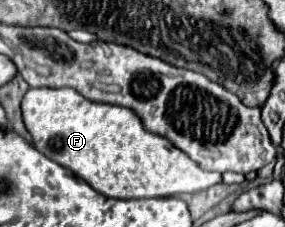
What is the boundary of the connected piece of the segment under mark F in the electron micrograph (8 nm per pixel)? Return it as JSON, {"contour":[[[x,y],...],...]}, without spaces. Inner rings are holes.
{"contour":[[[30,88],[22,100],[26,130],[36,150],[72,170],[110,198],[158,198],[206,190],[222,182],[220,172],[202,170],[168,138],[144,128],[134,110],[90,102],[72,88]]]}

